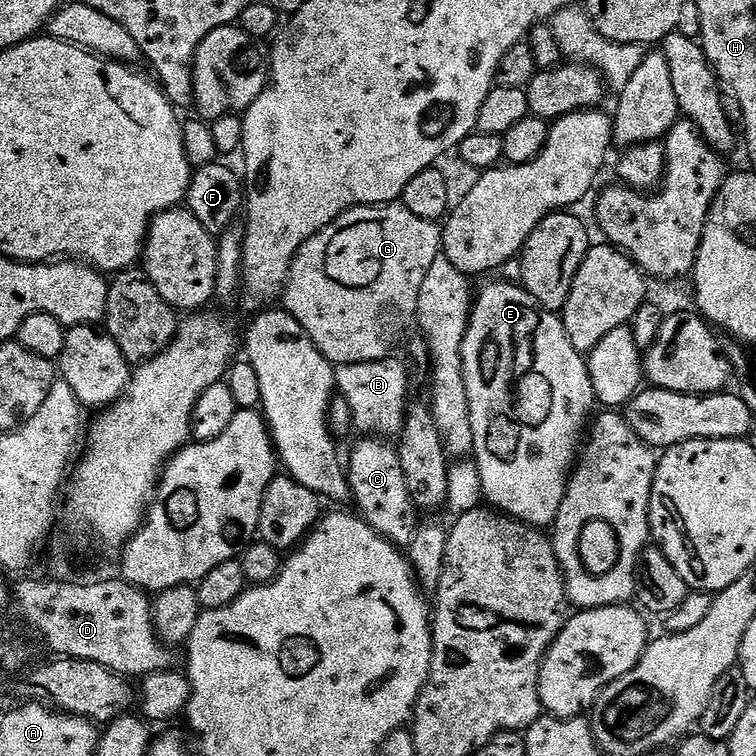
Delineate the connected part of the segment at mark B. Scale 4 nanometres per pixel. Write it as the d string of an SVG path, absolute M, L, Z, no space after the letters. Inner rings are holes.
M396 358L387 360L379 360L378 362L362 362L361 364L341 364L336 368L336 392L347 402L352 411L353 425L358 429L361 428L361 433L375 434L380 438L388 438L399 433L404 427L404 413L410 403L408 397L408 388L410 389L410 372L407 367L396 361Z

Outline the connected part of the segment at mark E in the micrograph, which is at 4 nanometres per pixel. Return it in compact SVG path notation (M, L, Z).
M492 282L481 292L479 289L473 299L460 354L472 427L470 452L476 455L474 463L482 478L484 500L505 516L547 529L556 521L563 504L568 478L596 404L587 359L574 350L563 319L557 313L546 311L514 282Z

